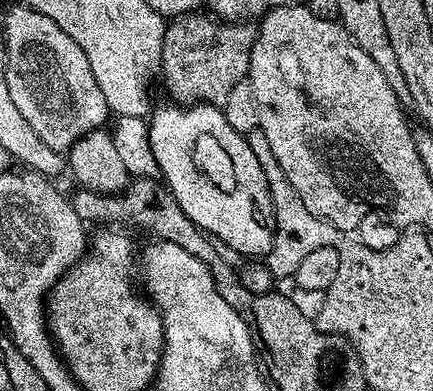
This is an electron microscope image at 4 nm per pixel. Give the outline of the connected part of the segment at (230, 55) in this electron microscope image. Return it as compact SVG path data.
M228 22L227 34L211 34L211 50L205 50L205 54L171 54L171 60L162 60L161 75L171 95L168 97L180 106L196 102L223 105L233 86L247 79L256 31L256 25L251 22Z

